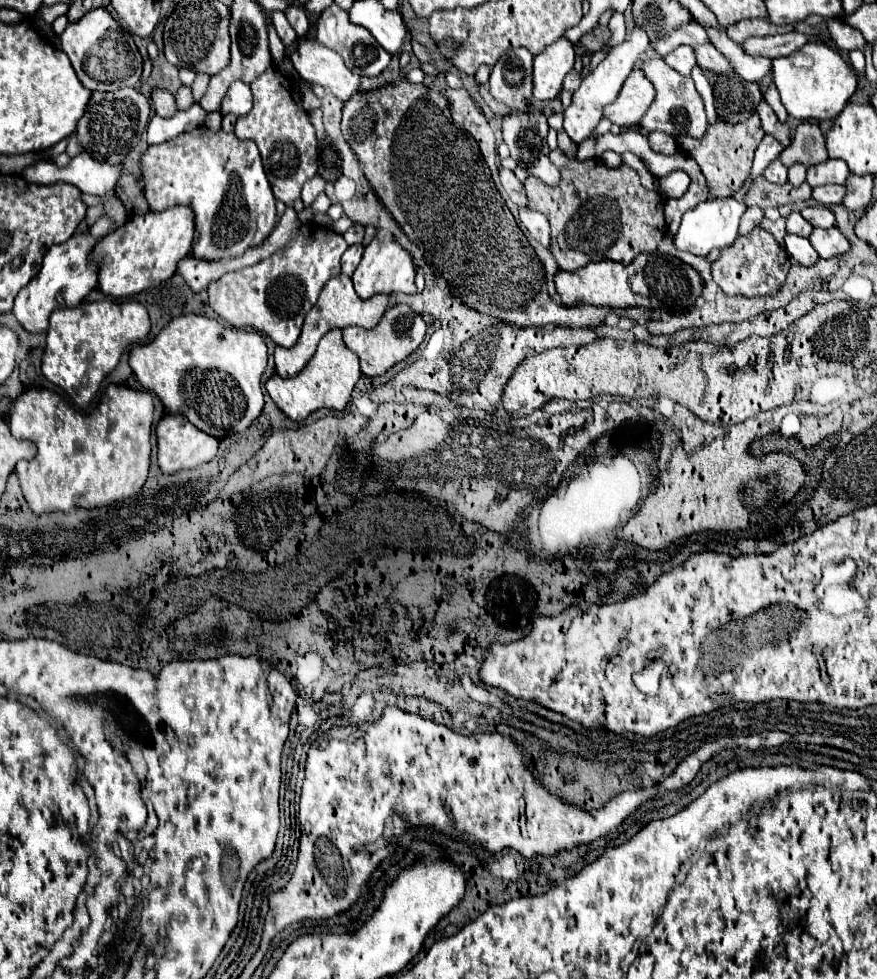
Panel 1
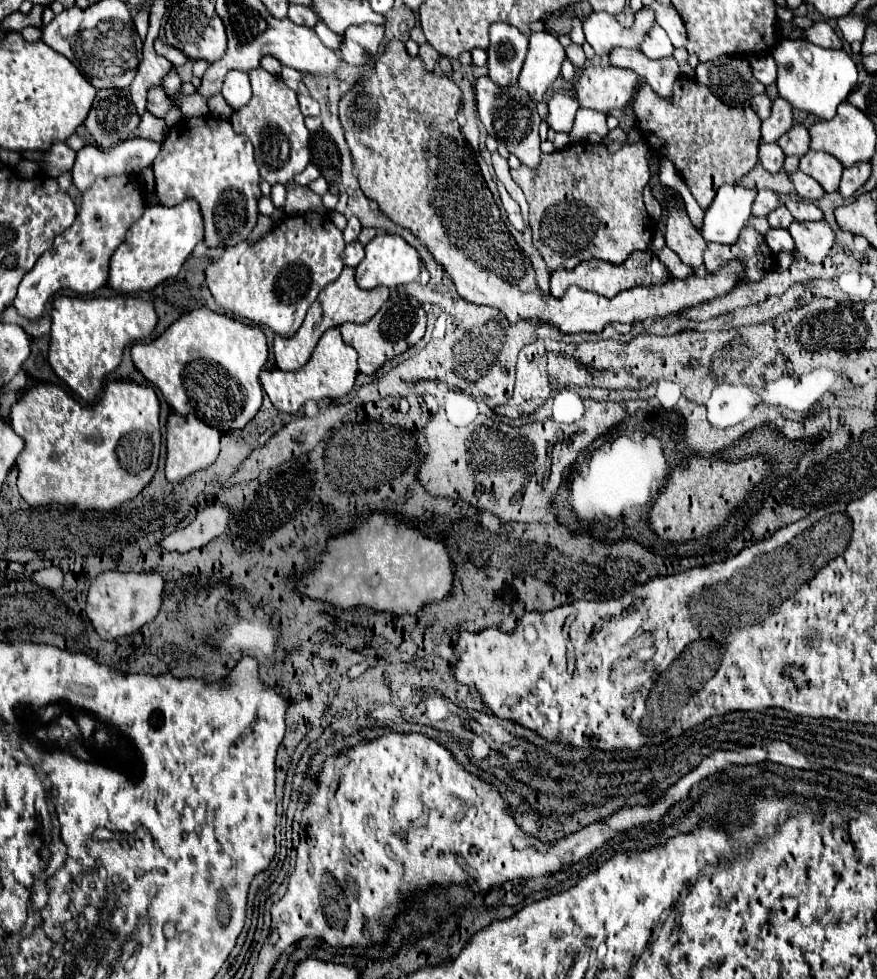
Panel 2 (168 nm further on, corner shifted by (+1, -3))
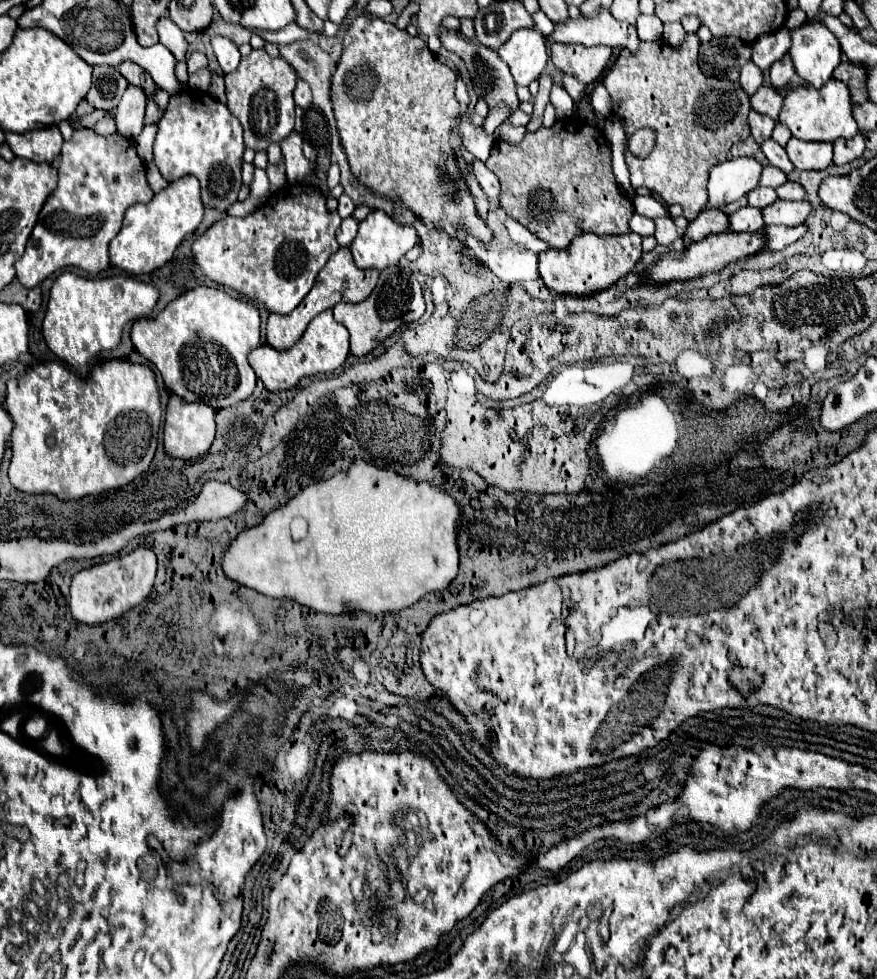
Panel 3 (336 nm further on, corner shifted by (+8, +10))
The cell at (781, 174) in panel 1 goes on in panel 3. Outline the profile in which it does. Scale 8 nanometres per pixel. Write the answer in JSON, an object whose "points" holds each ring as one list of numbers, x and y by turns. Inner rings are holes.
{"points":[[749,112,749,126,751,126,751,136,755,138,755,142,761,146,763,140,771,138,771,132,775,128,775,122,769,116,757,114,757,112]]}

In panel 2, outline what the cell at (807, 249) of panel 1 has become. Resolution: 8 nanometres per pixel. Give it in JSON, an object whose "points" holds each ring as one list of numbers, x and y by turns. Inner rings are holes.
{"points":[[770,229,768,233,764,233,764,243,776,253,778,251,794,253,794,241,792,241,790,233,786,233,786,229]]}

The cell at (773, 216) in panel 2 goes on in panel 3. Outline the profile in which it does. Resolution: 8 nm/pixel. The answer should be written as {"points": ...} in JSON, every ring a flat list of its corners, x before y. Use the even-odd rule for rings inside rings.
{"points":[[755,188,749,192,749,206,755,206,755,208,765,208,767,204,773,204,777,200,777,194,773,188]]}

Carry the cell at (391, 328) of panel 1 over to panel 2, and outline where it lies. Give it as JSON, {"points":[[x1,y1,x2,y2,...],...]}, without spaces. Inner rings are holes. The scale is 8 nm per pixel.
{"points":[[392,291,388,301,380,307,380,311,368,321,368,323,344,323,340,325,342,337,346,343,350,343,358,351,358,369,366,375,374,375,384,361,400,355,414,343,418,343,424,337,426,331,426,313,424,309,412,301,412,297,400,295,398,291]]}

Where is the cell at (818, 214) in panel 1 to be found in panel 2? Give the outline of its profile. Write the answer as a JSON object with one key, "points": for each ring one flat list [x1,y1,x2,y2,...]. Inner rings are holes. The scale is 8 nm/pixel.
{"points":[[788,199,784,205,786,205,786,209,792,213,792,217,796,221,820,221,820,219,824,219,822,211,814,203,810,203,810,201]]}

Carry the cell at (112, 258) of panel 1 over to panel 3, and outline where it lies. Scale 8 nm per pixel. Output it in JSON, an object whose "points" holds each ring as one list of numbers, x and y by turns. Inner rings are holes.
{"points":[[185,176,171,182,163,192,155,194,147,204,135,204,125,212,119,234,109,244,111,266,129,274,147,274,167,264,177,246,191,236,203,218,199,182,195,176]]}

